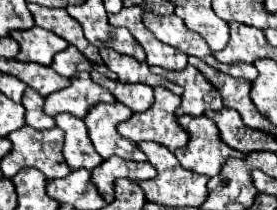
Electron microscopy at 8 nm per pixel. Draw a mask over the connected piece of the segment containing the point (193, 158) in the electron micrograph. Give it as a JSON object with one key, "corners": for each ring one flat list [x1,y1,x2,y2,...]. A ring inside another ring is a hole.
{"corners":[[181,115,179,125,187,129,189,133,189,143,183,148,177,149,174,154,179,159,179,163,185,169,191,169,201,175,217,175,225,163,227,157,243,157,239,151,231,149,225,145,219,137,217,125,207,119,205,115,201,117,191,117,191,115]]}

